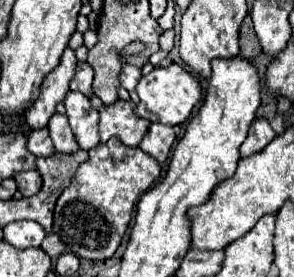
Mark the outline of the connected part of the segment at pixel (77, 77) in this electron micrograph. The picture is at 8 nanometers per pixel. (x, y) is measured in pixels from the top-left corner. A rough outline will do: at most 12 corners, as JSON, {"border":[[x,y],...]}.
{"border":[[78,63],[70,81],[72,91],[92,95],[94,71]]}

